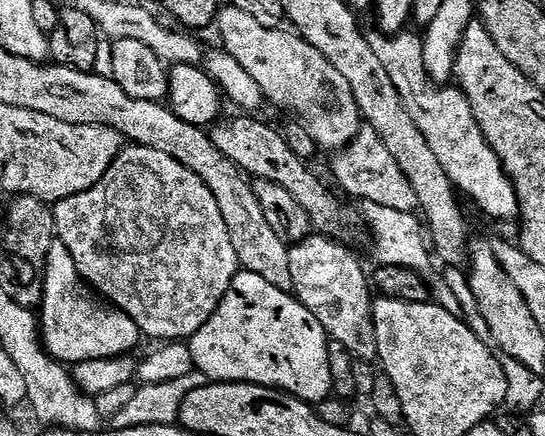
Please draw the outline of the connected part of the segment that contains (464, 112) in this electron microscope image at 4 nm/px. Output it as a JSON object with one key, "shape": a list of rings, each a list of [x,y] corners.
{"shape":[[[409,32],[368,38],[369,46],[379,57],[379,63],[383,65],[401,96],[405,113],[423,135],[427,147],[449,176],[449,182],[458,194],[466,193],[487,216],[494,217],[497,221],[509,221],[512,217],[514,220],[519,210],[513,184],[509,182],[509,176],[505,174],[493,148],[485,142],[481,128],[473,118],[469,100],[460,88],[434,87],[431,84],[423,67],[422,38]]]}

